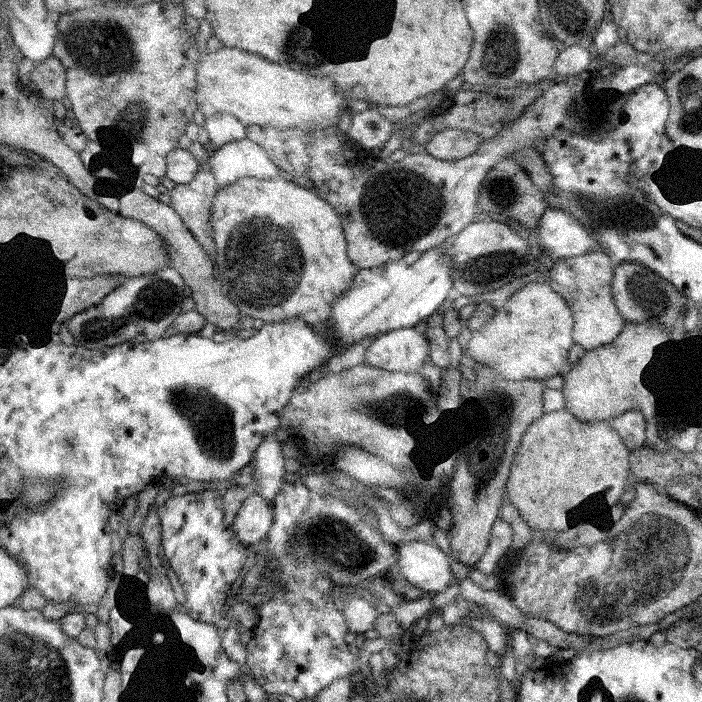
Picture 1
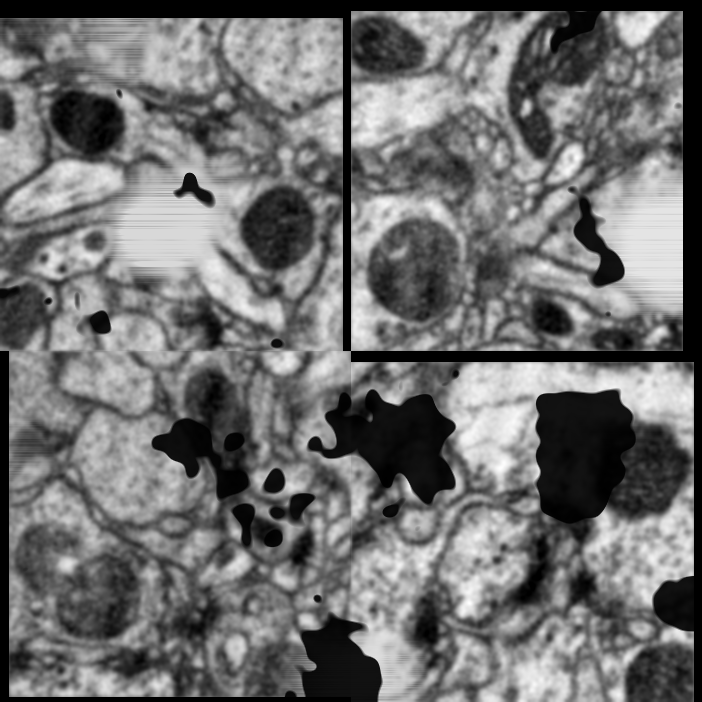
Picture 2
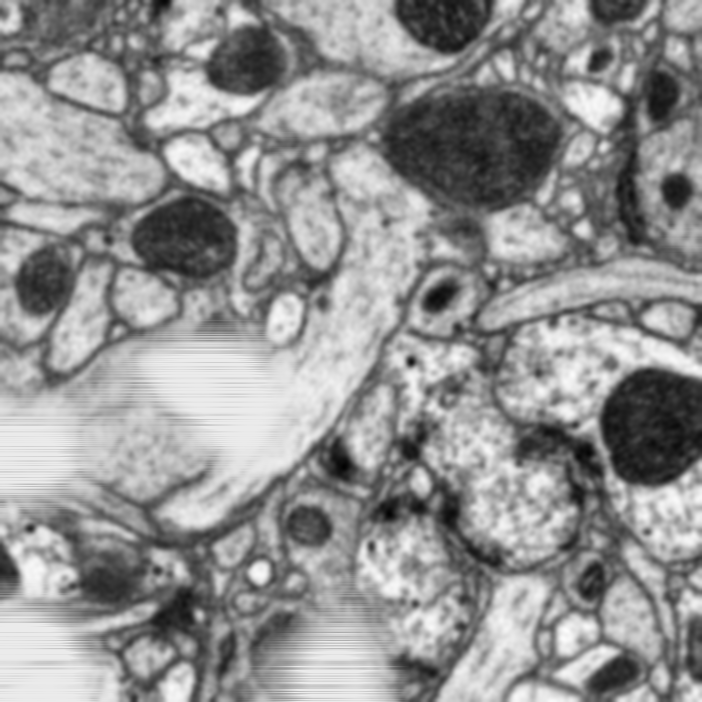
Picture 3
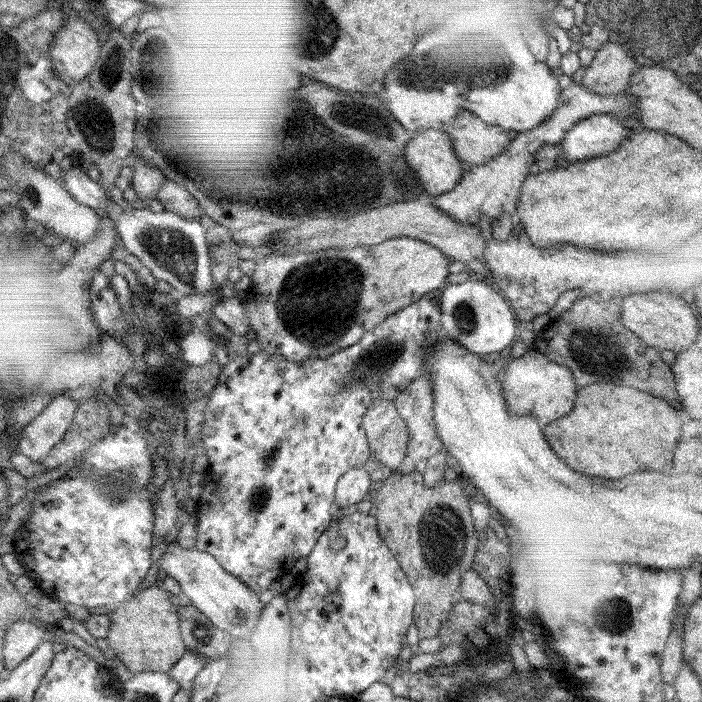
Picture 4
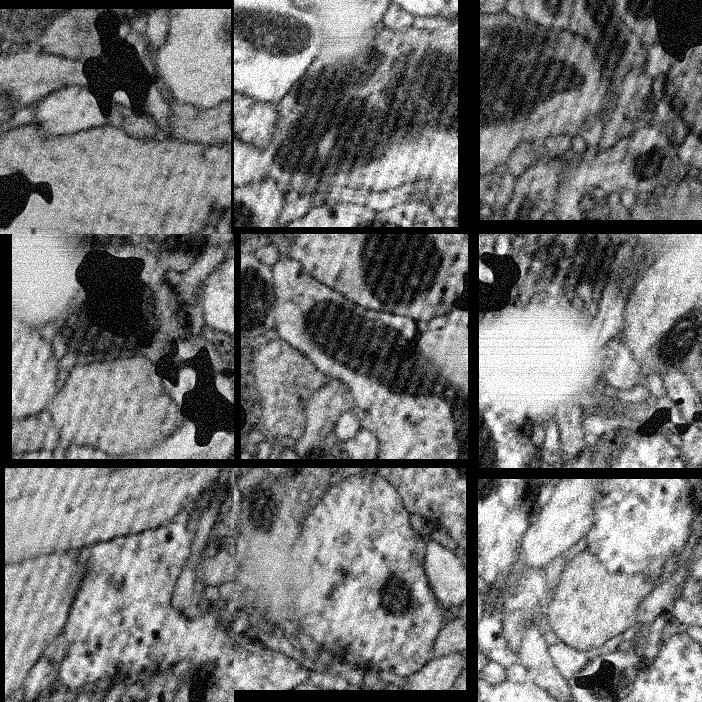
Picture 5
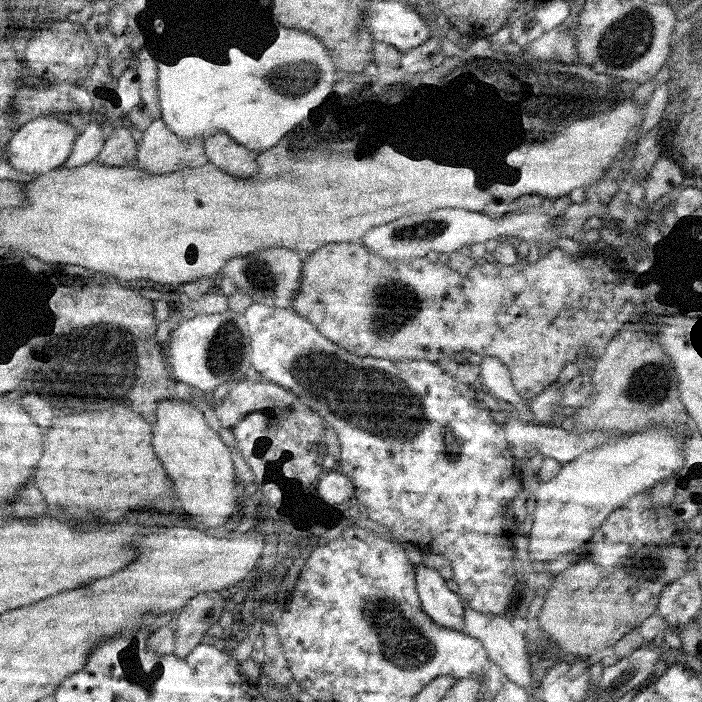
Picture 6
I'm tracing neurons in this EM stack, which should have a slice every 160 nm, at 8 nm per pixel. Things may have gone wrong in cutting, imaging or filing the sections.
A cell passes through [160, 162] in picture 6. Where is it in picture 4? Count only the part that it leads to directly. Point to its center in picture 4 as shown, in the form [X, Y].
[473, 142]

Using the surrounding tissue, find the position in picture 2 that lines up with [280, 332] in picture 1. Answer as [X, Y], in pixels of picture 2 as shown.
[403, 344]

